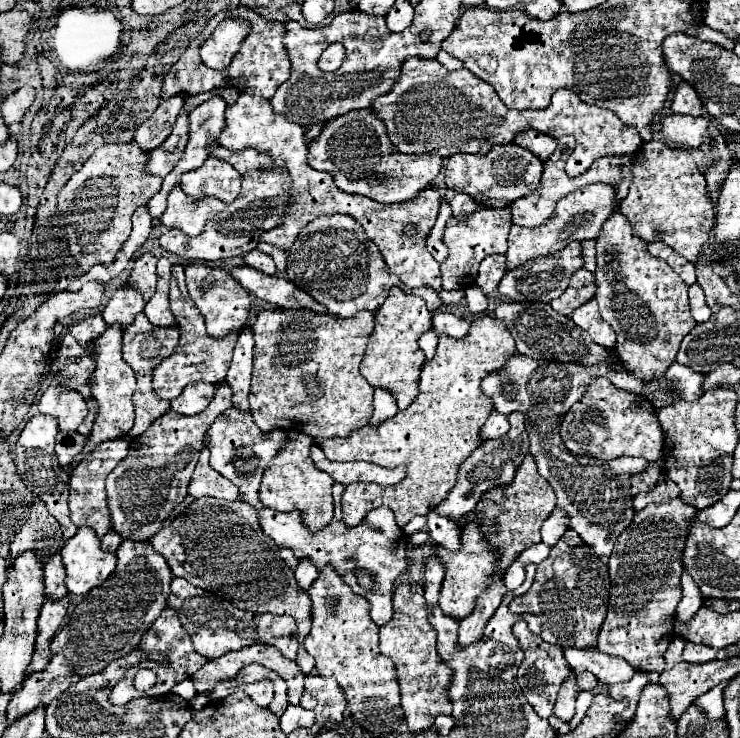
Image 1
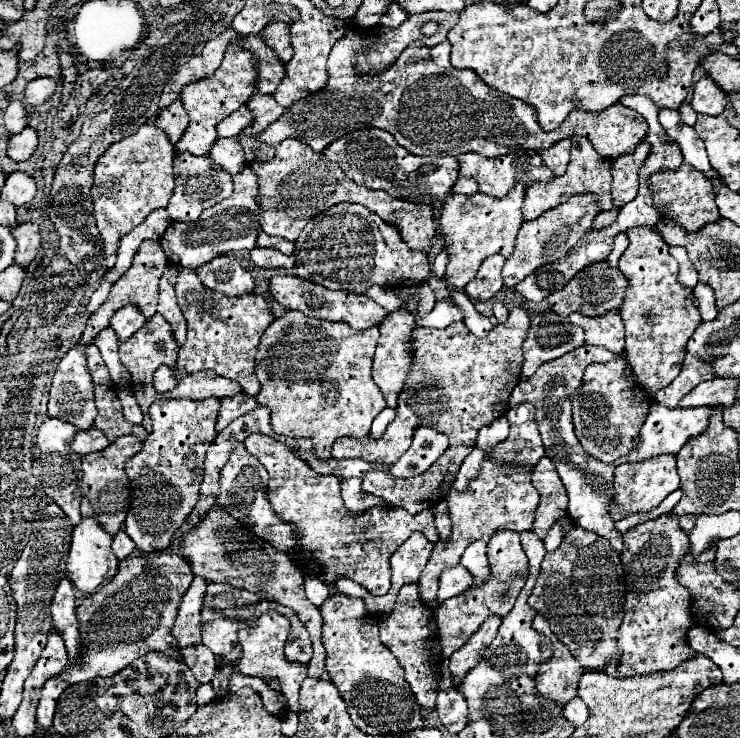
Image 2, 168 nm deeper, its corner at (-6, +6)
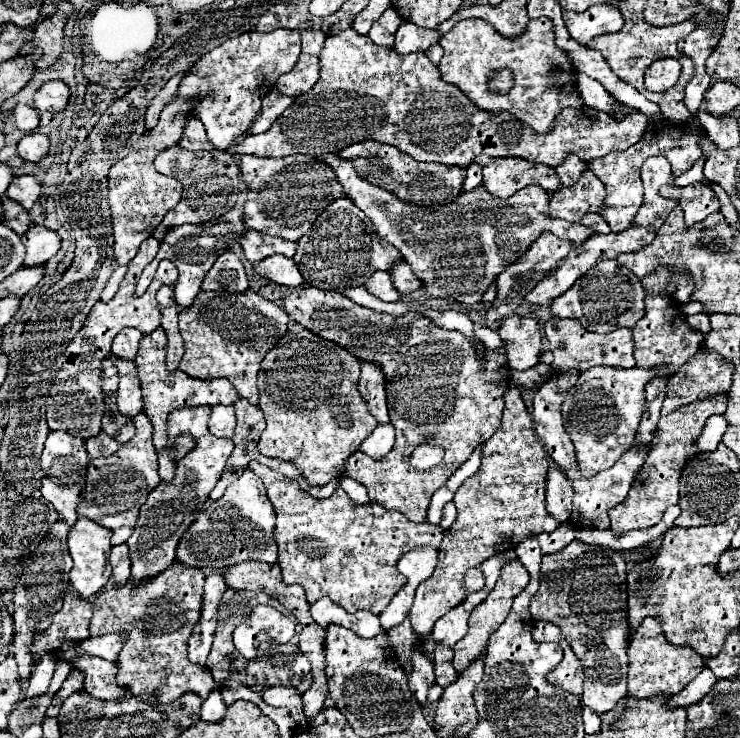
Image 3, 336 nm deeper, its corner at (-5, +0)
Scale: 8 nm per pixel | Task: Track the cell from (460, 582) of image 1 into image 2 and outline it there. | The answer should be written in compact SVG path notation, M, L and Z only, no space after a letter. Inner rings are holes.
M496 532L492 536L492 540L488 542L488 560L492 566L492 576L488 580L488 584L484 584L484 588L468 588L466 592L462 592L456 598L448 598L444 600L436 610L436 622L438 622L438 630L440 630L440 646L442 646L442 656L450 658L452 652L456 652L458 648L462 648L468 638L484 624L486 618L490 616L500 616L504 618L520 590L524 588L524 582L528 578L528 560L524 556L524 550L520 546L520 536L514 532Z

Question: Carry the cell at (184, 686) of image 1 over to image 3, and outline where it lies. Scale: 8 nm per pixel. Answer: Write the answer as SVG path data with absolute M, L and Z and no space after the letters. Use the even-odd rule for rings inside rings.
M211 690L209 696L205 698L203 706L201 706L201 720L209 720L209 722L215 722L215 720L221 720L223 714L225 714L225 702L221 698L221 692L219 690Z

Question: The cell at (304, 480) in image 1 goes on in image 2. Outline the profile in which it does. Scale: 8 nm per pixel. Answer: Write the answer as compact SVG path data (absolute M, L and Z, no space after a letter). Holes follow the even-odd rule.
M252 434L244 440L244 446L270 474L266 490L272 510L280 520L292 524L298 534L300 550L290 552L292 562L304 574L318 576L328 588L332 588L332 592L336 592L336 580L346 576L364 586L370 594L382 596L390 590L390 556L412 532L422 532L434 544L440 540L432 508L426 508L420 514L410 514L404 508L374 506L368 510L368 518L364 518L364 514L352 514L346 510L340 496L340 480L312 472L308 464L288 452L286 444L276 442L270 436Z

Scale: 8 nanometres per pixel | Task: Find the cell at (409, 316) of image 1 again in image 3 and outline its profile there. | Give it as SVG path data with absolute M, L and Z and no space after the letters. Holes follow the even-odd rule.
M363 362L359 392L363 400L369 404L369 412L375 416L379 424L389 422L387 412L387 392L385 392L385 374L377 362Z

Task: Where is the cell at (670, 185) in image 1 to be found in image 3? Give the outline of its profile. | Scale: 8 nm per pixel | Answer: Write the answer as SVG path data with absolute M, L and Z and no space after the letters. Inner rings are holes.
M695 182L689 186L663 186L659 190L661 196L677 200L677 204L681 206L683 214L685 214L685 226L691 228L693 224L705 220L709 214L719 212L719 200L715 196L715 192L705 186L703 182Z

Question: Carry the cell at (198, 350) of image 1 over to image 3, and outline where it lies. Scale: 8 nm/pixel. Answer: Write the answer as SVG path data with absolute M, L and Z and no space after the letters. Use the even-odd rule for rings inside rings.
M253 290L245 292L199 292L195 302L179 308L179 332L185 342L185 354L179 370L191 378L227 378L251 404L259 402L255 386L259 364L267 350L287 332L287 312Z

